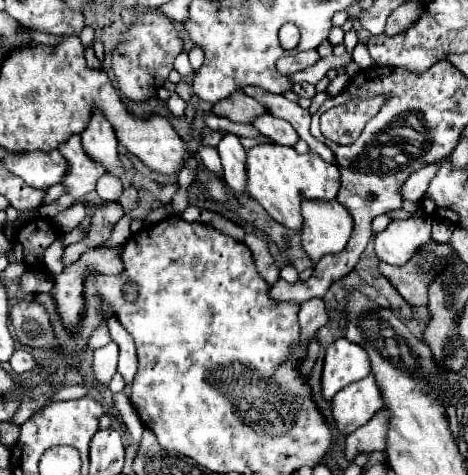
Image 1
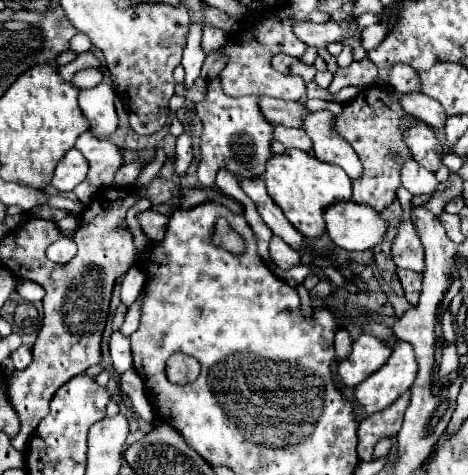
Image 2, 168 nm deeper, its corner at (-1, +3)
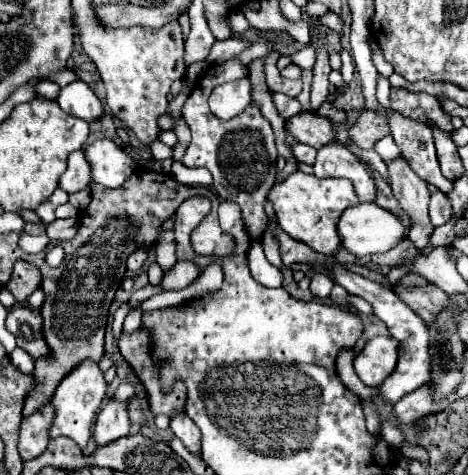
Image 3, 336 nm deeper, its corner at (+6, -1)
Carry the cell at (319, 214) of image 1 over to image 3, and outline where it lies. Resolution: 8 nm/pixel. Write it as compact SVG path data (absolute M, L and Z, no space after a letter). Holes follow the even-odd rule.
M358 203L354 207L348 207L342 213L342 217L338 221L338 235L342 239L342 247L348 253L352 253L356 257L366 257L366 255L384 253L384 251L392 249L406 235L406 229L398 217L394 217L390 211L378 207L376 203Z

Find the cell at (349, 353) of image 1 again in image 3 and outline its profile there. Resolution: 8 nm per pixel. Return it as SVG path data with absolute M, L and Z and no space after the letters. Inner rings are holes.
M374 337L354 357L354 369L364 385L376 387L394 371L396 359L398 343L392 337Z

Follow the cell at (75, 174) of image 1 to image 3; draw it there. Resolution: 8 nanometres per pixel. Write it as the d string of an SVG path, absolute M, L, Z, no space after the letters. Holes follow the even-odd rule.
M100 139L84 149L84 155L92 169L90 183L100 183L104 187L118 187L136 171L132 157L124 153L114 141Z

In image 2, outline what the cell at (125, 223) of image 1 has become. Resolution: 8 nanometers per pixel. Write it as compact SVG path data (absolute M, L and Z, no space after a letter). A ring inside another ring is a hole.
M147 209L143 213L139 213L139 221L141 221L141 227L143 231L147 233L147 237L155 243L161 241L161 237L165 235L165 229L167 229L167 223L169 223L169 217L167 215L161 215L153 209Z

